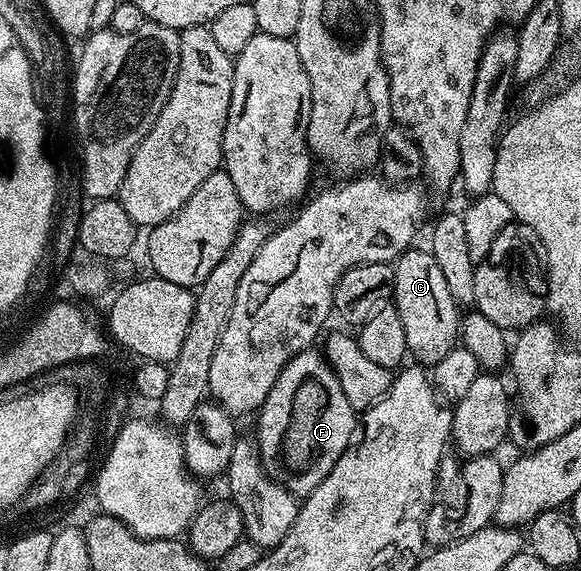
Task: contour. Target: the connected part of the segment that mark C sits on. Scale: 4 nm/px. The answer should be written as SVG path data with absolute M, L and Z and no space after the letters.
M408 250L398 256L393 268L392 302L404 325L407 352L413 358L415 355L419 364L436 364L440 357L444 357L444 353L448 353L459 342L460 308L454 302L452 293L448 293L448 284L440 273L440 265L436 265L436 257L432 257L429 250Z

